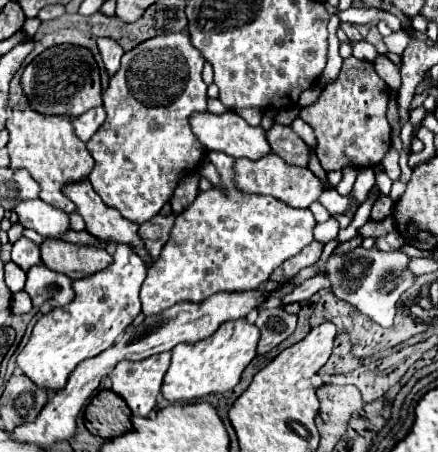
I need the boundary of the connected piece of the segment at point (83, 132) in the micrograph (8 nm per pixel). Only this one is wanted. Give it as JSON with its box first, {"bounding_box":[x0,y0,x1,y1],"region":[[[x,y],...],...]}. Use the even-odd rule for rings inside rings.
{"bounding_box":[72,107,104,141],"region":[[[92,107],[92,109],[86,111],[84,115],[76,117],[72,123],[74,123],[76,135],[78,135],[82,141],[88,141],[88,139],[98,131],[98,127],[104,123],[104,109],[102,109],[102,107]]]}

